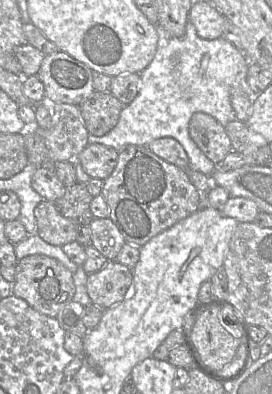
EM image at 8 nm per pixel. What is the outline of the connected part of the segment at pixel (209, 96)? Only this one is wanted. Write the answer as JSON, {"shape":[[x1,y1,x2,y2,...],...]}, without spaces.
{"shape":[[190,20,182,37,173,37,159,24,155,25,157,50,150,64,140,72,140,88,136,98,125,105,115,127,101,137,88,136,89,143,98,143,116,151,136,145,148,146,155,139,171,137,184,148,189,169,211,176,215,164,198,148,189,135,189,121,194,113,206,113,223,127,237,120,231,104,234,90,252,96,246,81,249,61,231,42,220,37,202,39]]}

